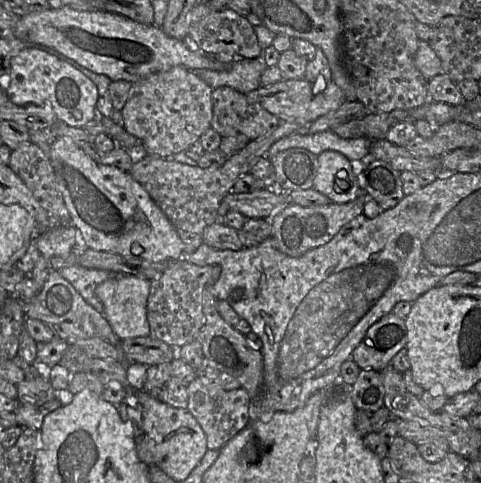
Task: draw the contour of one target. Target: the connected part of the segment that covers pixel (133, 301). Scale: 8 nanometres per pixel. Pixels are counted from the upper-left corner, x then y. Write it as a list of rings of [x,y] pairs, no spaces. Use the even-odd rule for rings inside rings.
[[[115,274],[114,277],[96,287],[95,295],[104,307],[103,316],[120,340],[150,336],[150,326],[147,319],[150,283],[151,281],[144,277]]]

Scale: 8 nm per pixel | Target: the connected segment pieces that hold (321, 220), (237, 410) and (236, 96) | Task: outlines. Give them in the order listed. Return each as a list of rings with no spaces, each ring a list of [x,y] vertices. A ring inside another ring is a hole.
[[[364,191],[353,201],[340,204],[303,207],[291,202],[272,216],[272,238],[277,249],[290,257],[300,257],[307,251],[328,243],[339,230],[363,213],[367,196]]]
[[[197,377],[187,387],[189,402],[188,411],[194,416],[207,437],[209,450],[220,450],[249,423],[251,399],[244,388],[227,391],[218,380],[207,380]]]
[[[230,87],[214,89],[212,103],[211,127],[222,137],[243,134],[252,141],[272,133],[281,123],[260,105],[250,103],[246,94]]]

